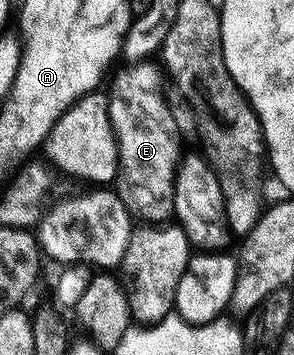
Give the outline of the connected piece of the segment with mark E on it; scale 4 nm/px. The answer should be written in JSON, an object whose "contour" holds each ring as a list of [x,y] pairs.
{"contour":[[[148,60],[126,65],[126,69],[112,80],[107,103],[119,145],[119,199],[136,219],[147,224],[163,224],[175,212],[175,167],[181,149],[175,140],[177,127],[170,115],[168,101],[163,100],[157,90],[160,67],[153,63]]]}

